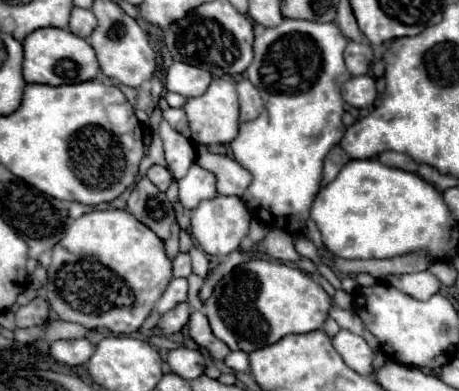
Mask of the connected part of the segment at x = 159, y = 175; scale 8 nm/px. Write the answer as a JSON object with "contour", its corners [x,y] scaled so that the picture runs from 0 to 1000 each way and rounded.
{"contour":[[[333,422],[325,437],[320,437],[320,458],[346,483],[346,488],[364,488],[368,468],[373,468],[373,442],[351,427],[351,422]]]}

